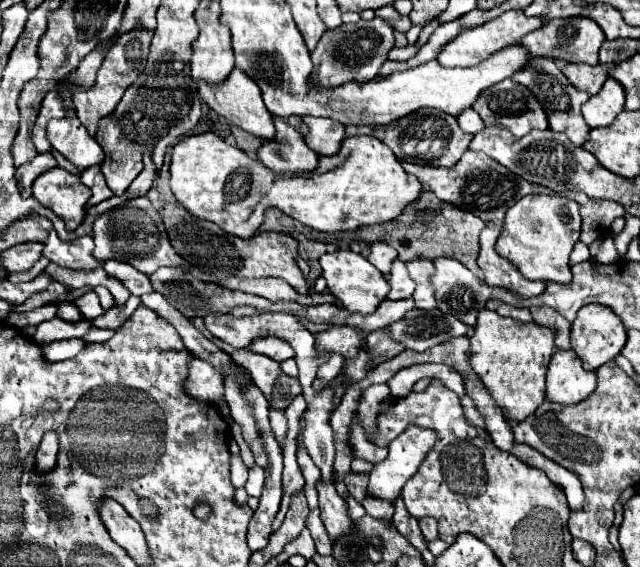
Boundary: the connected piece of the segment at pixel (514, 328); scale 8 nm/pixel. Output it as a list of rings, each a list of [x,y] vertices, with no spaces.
[[[487,308],[479,312],[469,346],[469,364],[507,420],[521,422],[543,404],[545,372],[555,346],[553,338],[555,334],[549,328],[535,322],[523,324],[513,318],[503,318]]]

